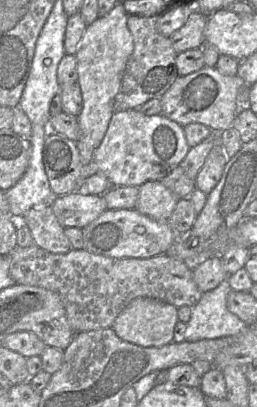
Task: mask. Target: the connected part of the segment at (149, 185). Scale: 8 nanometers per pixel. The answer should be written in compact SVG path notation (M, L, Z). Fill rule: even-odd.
M150 181L139 186L139 197L135 209L156 221L167 222L179 199L160 181Z

